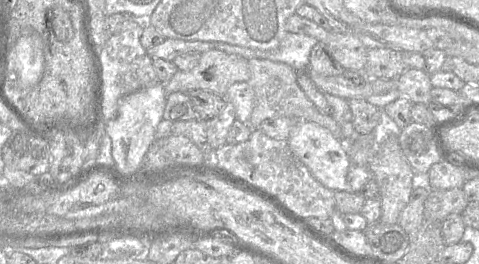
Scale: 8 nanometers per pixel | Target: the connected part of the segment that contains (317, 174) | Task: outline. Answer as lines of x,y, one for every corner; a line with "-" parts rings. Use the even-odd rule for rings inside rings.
299,120
292,127
287,142
294,156
308,168
312,176
322,185
333,191
346,190
347,174
352,164
347,145
343,140
317,123

